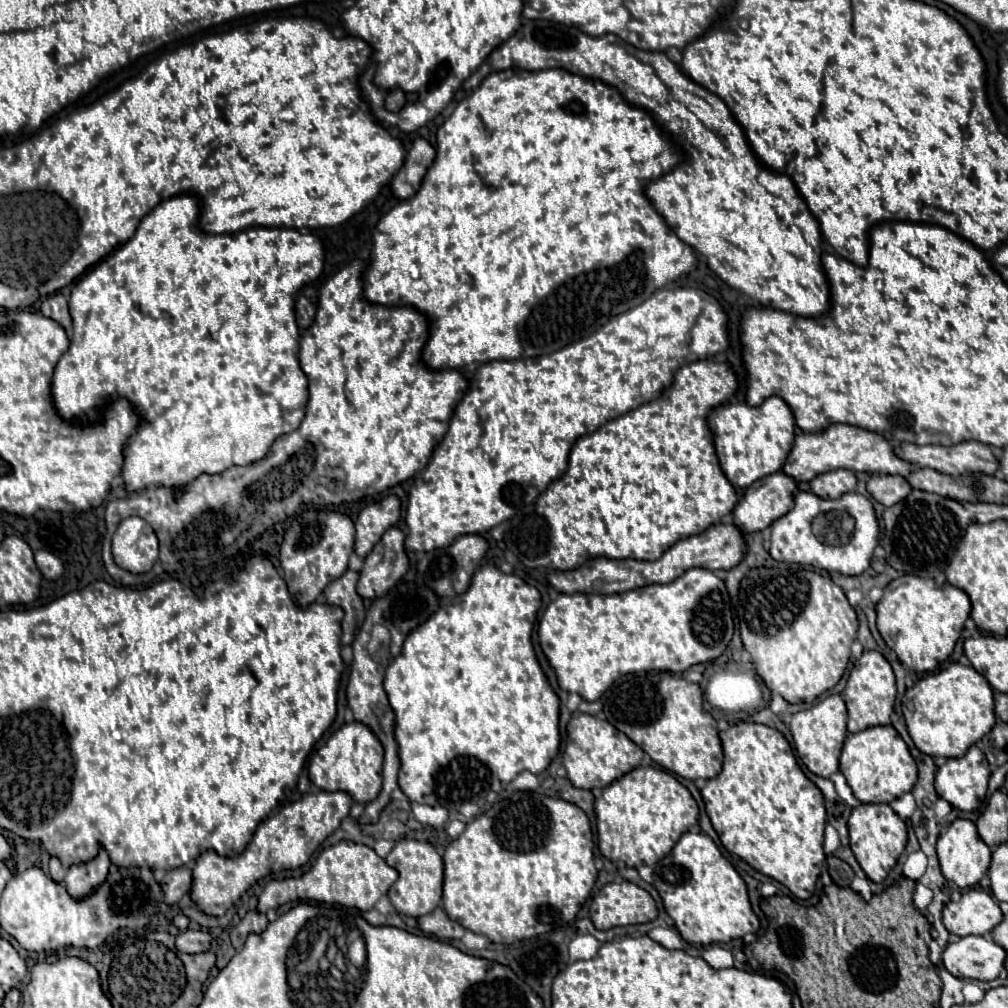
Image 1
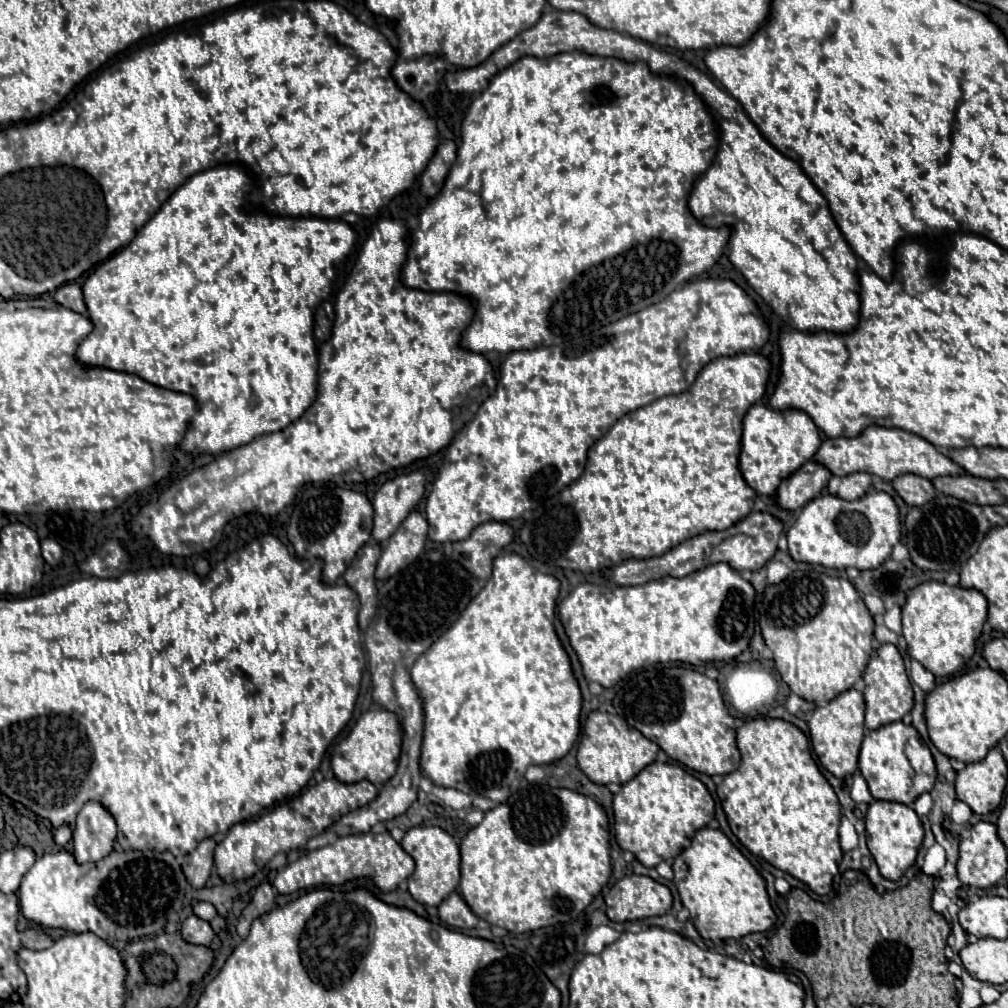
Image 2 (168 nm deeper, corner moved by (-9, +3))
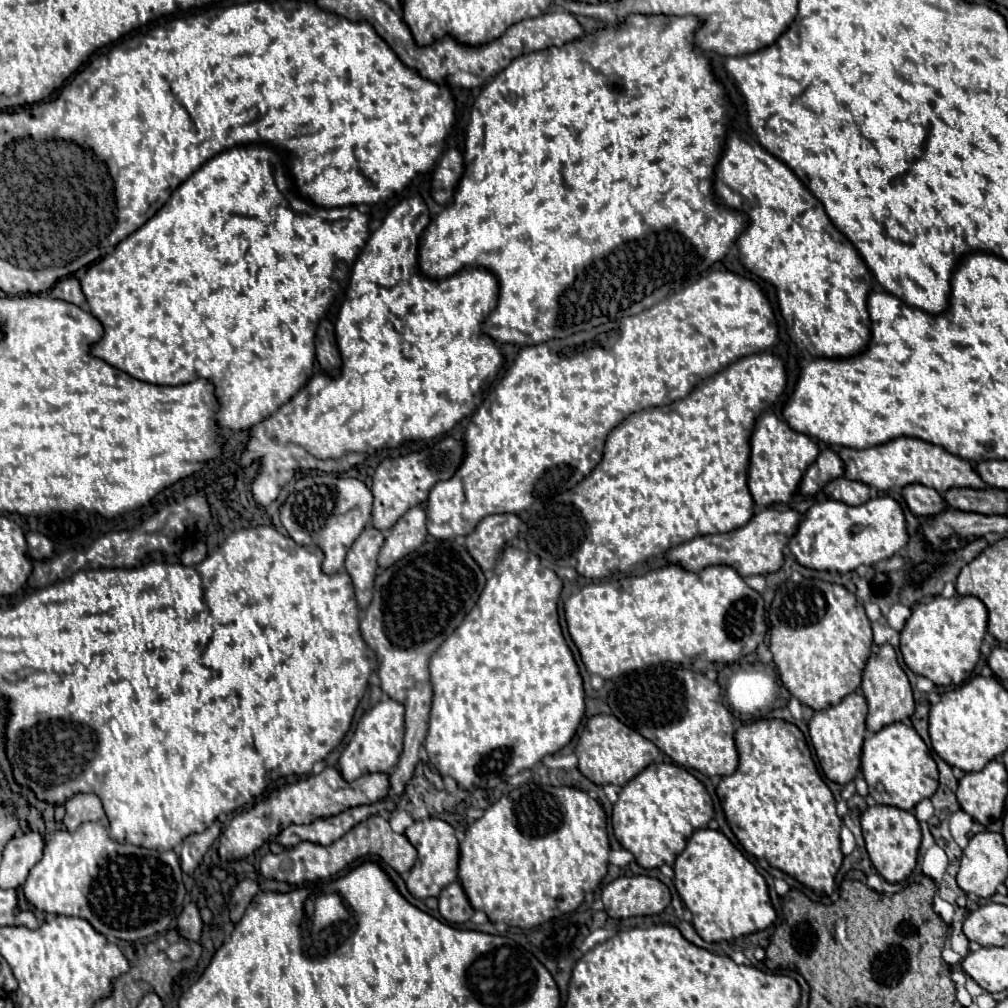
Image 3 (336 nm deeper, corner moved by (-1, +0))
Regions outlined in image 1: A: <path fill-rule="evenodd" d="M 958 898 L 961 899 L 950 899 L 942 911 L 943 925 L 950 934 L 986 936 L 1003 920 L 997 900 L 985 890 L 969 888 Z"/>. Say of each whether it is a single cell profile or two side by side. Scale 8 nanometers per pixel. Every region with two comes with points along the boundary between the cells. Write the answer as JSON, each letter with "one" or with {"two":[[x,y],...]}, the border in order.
{"A":"one"}

